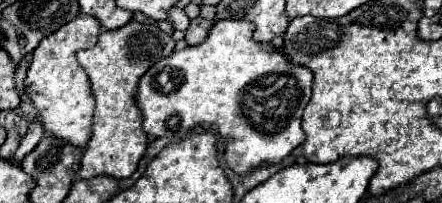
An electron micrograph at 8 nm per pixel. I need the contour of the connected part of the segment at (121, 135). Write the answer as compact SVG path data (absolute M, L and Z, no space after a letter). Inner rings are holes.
M127 23L121 29L103 31L95 47L79 51L79 65L87 71L91 79L91 89L95 95L95 117L93 135L85 147L79 177L91 179L97 175L111 175L117 179L131 177L137 171L141 157L147 151L149 137L143 131L143 115L135 101L137 83L145 71L159 59L173 53L175 41L169 33L163 33L157 23Z

